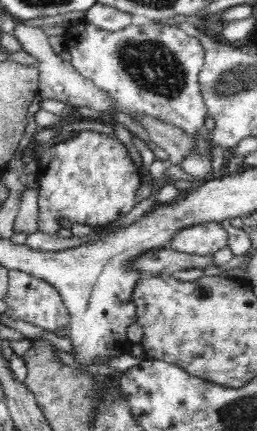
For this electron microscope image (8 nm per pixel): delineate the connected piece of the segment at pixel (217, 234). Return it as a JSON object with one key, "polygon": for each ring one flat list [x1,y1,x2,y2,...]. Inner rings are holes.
{"polygon":[[208,222,179,230,170,246,182,253,207,256,228,246,227,235,221,223]]}

